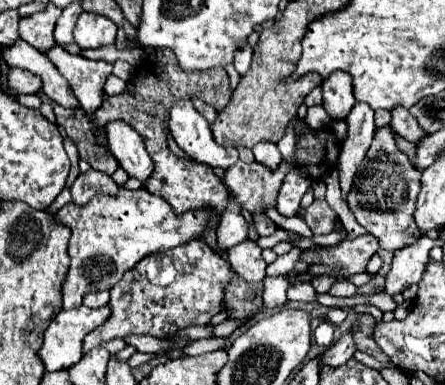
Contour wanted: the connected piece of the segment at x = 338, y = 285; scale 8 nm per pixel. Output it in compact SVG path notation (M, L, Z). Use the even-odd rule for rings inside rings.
M335 281L329 289L329 295L333 297L353 297L357 293L357 287L349 281Z

